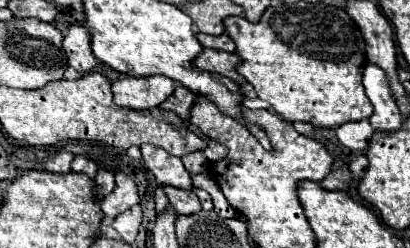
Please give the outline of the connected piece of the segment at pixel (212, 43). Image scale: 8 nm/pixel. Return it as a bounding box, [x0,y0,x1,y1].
[196,33,236,53]

